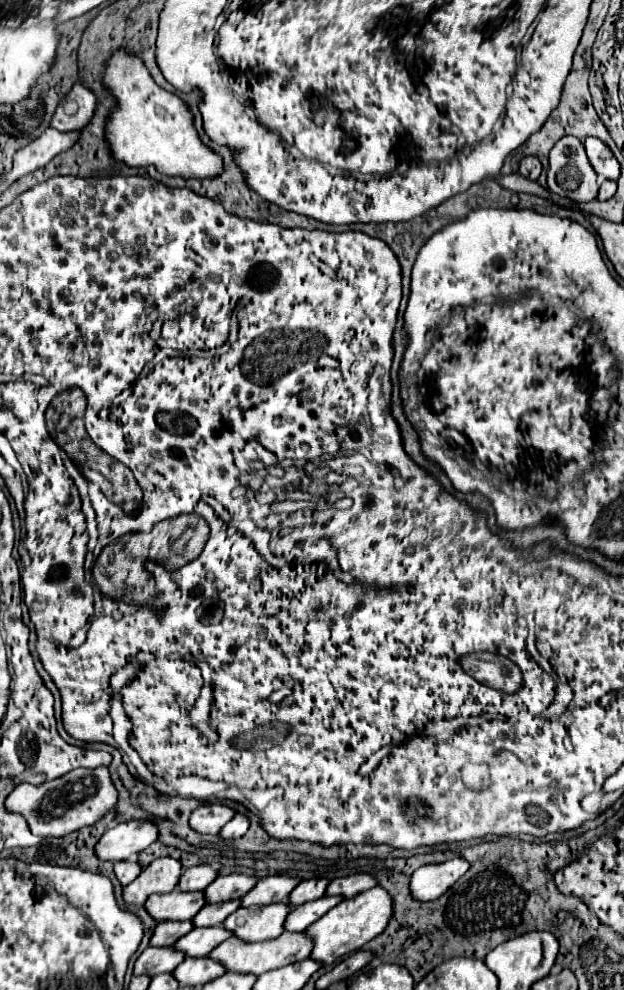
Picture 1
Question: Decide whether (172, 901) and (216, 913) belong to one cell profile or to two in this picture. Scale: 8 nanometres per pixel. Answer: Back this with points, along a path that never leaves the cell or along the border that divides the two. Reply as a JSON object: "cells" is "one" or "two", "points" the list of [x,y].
{"cells":"two","points":[[190,921],[193,919],[193,916],[195,916],[195,914],[199,912],[201,908],[203,908],[203,906],[206,906],[206,904]]}

